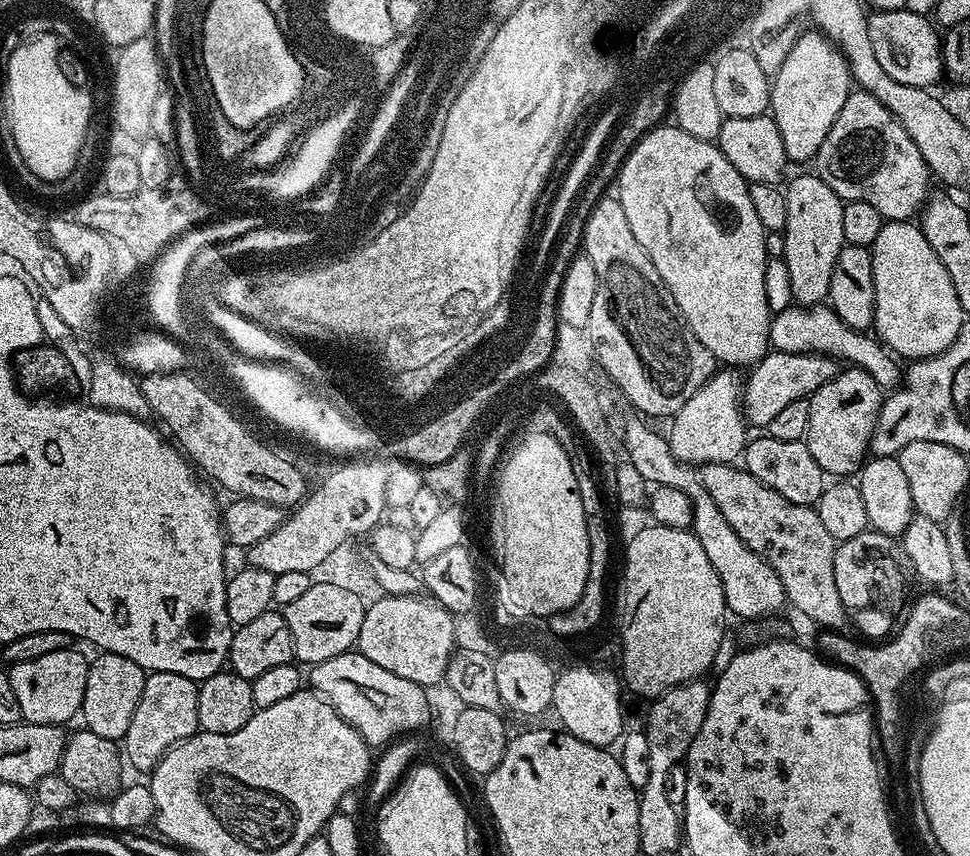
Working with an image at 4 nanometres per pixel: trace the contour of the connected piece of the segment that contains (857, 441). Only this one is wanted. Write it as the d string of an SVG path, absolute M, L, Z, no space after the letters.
M848 366L837 371L826 386L822 386L808 397L810 406L810 426L806 443L814 462L832 478L848 478L859 473L870 452L872 435L875 432L876 419L879 416L882 401L882 386L870 378L866 370Z

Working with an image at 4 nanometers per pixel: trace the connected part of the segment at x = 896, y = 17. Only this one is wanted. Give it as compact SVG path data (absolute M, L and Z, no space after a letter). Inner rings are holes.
M908 9L873 11L868 17L871 49L878 66L902 85L931 89L943 77L942 38L933 21Z

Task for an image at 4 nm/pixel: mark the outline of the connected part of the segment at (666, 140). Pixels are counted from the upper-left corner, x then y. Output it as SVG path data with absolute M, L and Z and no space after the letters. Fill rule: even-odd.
M675 126L654 128L636 143L636 149L629 154L628 161L620 168L619 184L618 199L622 210L626 210L626 222L630 222L630 230L634 234L634 238L638 238L638 242L642 242L642 250L646 250L646 254L650 258L650 262L654 262L658 274L662 274L662 282L666 282L670 294L674 294L674 302L678 302L678 310L684 315L684 321L688 323L690 330L694 330L698 342L702 342L702 346L706 346L706 350L710 350L712 357L724 366L740 366L736 364L751 366L767 356L770 351L768 339L774 315L773 309L768 309L769 237L764 231L762 222L758 222L758 213L754 211L754 205L750 202L748 181L742 178L742 174L738 174L738 170L734 170L734 166L730 166L730 162L726 162L719 147L711 140L699 140Z

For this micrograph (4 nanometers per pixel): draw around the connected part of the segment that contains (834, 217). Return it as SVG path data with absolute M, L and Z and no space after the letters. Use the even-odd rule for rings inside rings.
M815 174L796 176L786 184L786 226L784 239L784 268L788 271L788 288L797 305L811 306L823 304L828 299L830 274L834 274L834 262L843 250L842 210L845 201L841 200L826 182Z

